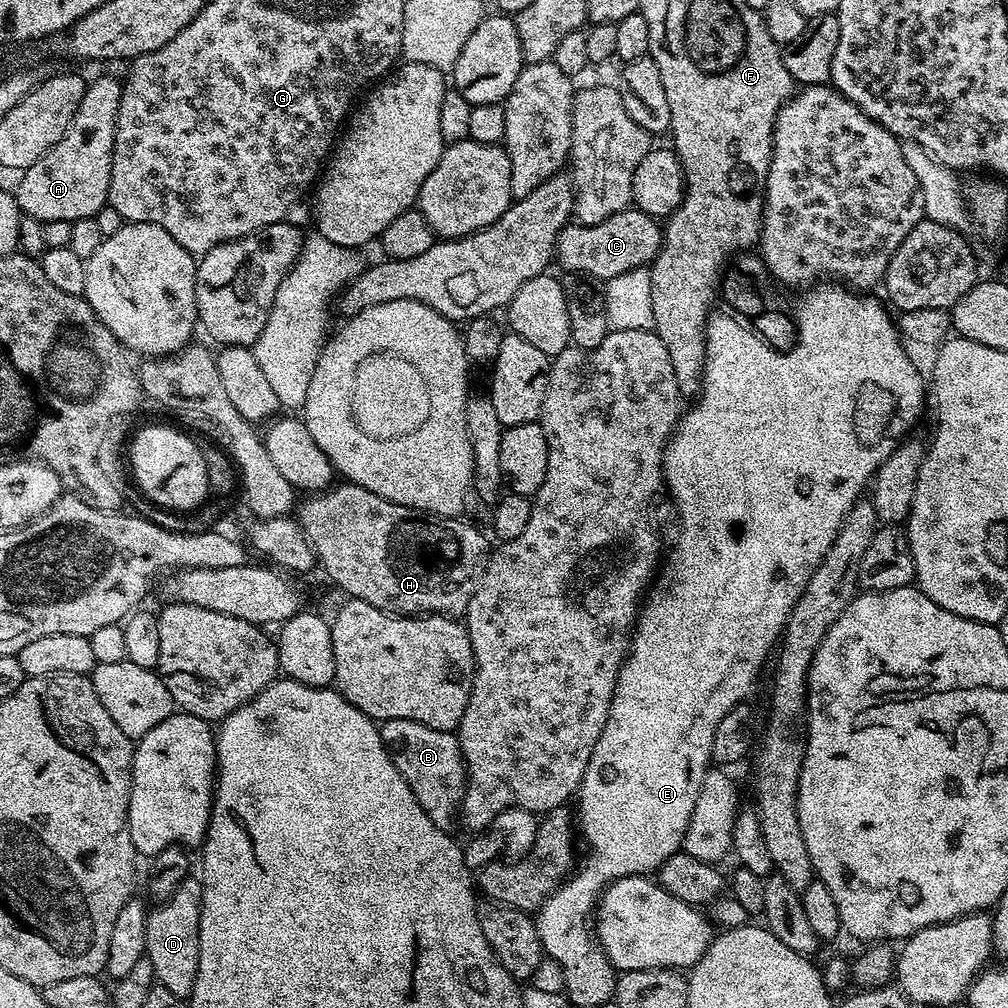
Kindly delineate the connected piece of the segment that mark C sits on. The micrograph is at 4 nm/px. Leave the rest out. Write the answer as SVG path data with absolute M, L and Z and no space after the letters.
M629 206L618 214L610 214L610 218L597 224L569 222L560 231L554 260L568 274L579 274L596 282L607 282L618 278L618 274L651 265L661 243L661 225L641 208Z

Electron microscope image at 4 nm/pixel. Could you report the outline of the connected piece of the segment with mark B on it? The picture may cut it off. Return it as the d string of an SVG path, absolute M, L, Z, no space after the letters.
M406 718L385 720L379 725L380 737L402 778L414 790L414 798L426 810L430 822L445 830L451 829L452 815L461 811L464 802L466 769L460 753L460 741L452 732L434 730Z

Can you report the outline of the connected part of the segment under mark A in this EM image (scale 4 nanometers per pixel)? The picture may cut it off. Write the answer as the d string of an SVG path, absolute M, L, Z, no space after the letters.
M100 76L93 84L91 81L84 89L82 102L64 137L47 154L38 158L38 162L34 162L34 166L23 169L19 173L20 181L17 182L16 188L14 187L14 195L23 215L33 216L41 222L45 220L73 221L96 216L103 208L106 208L121 87L121 81L115 80L112 76Z

